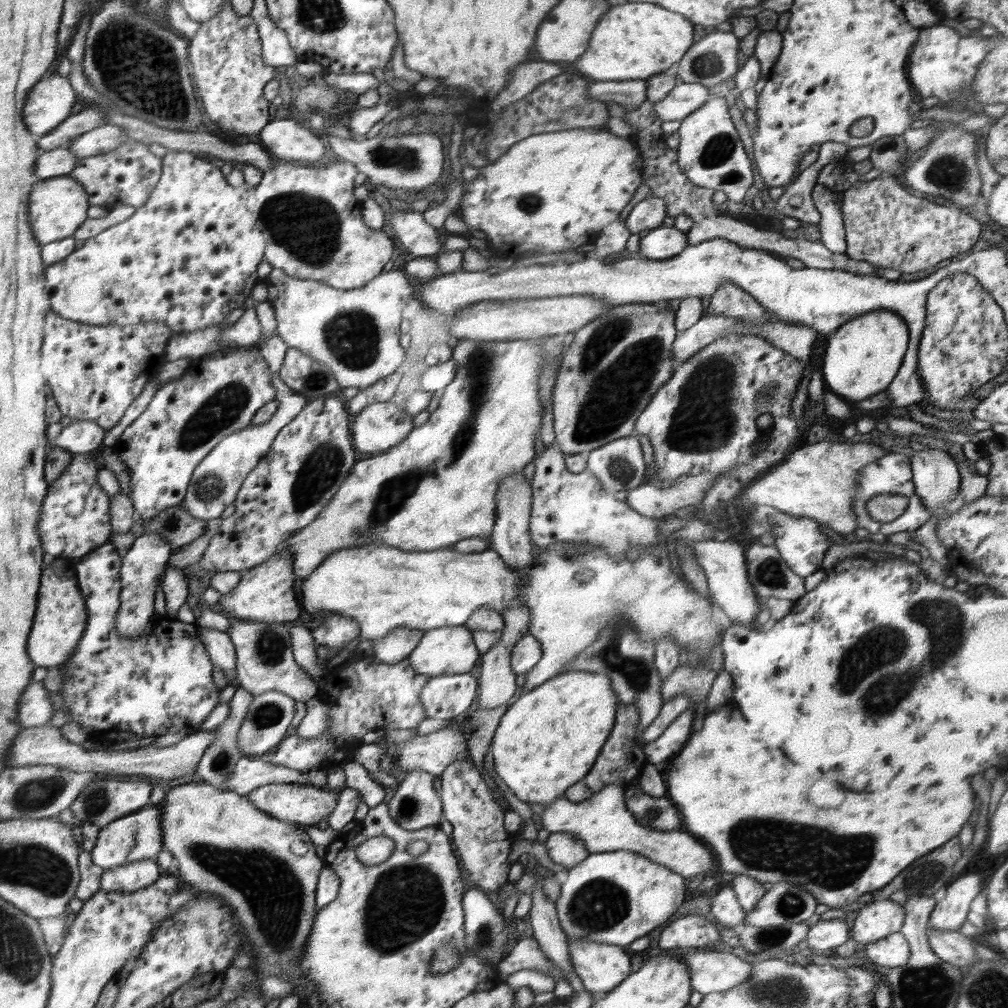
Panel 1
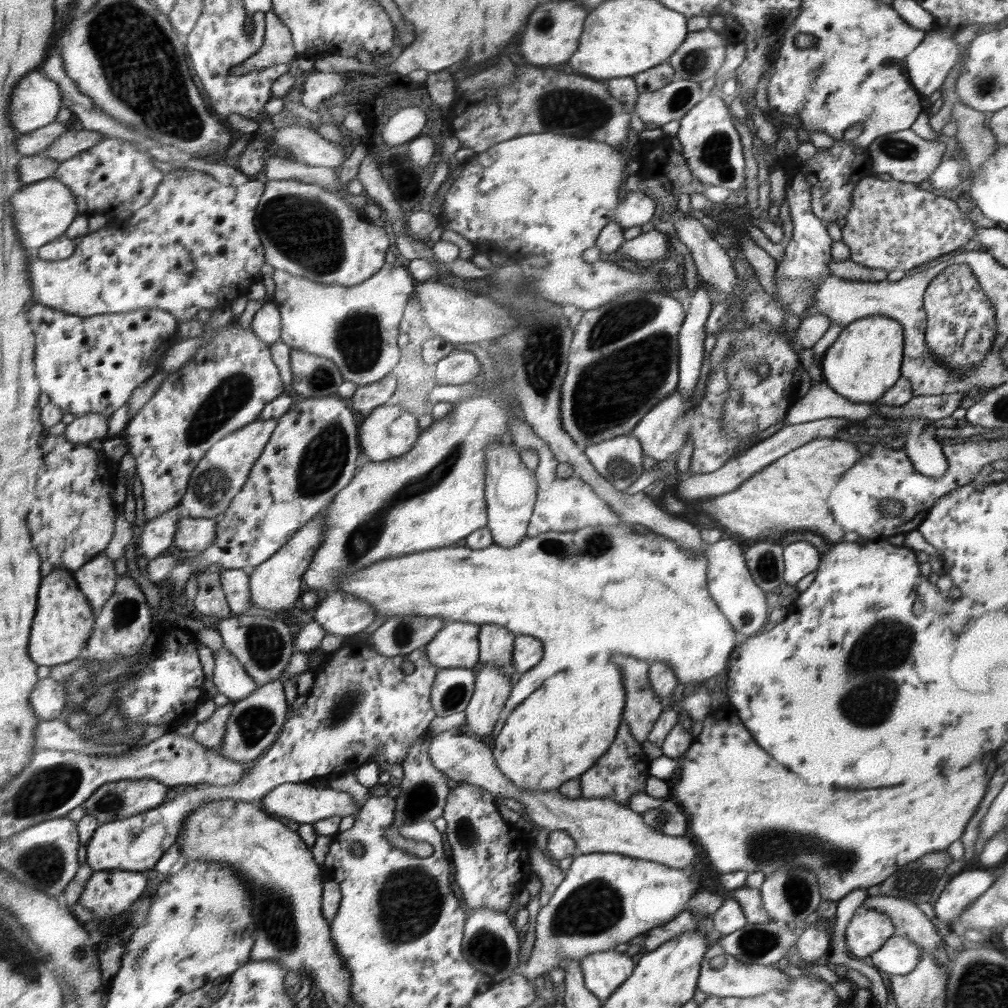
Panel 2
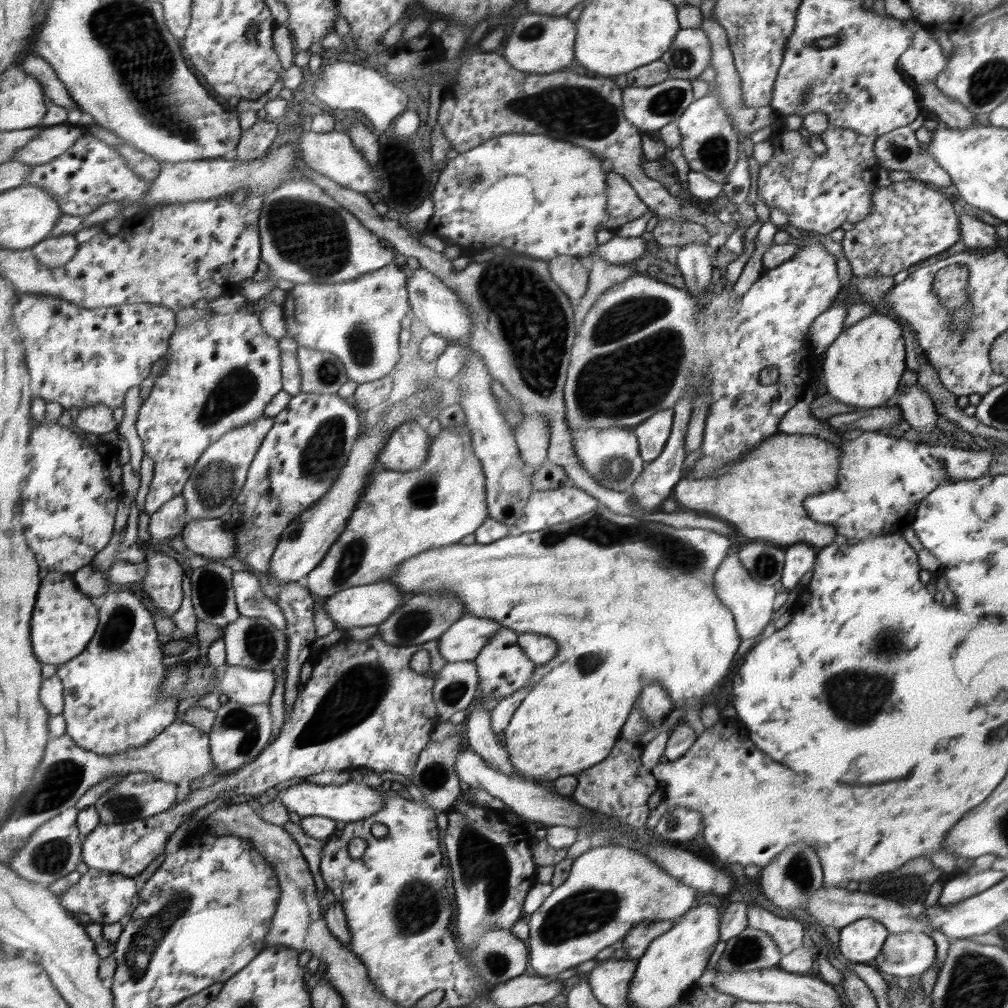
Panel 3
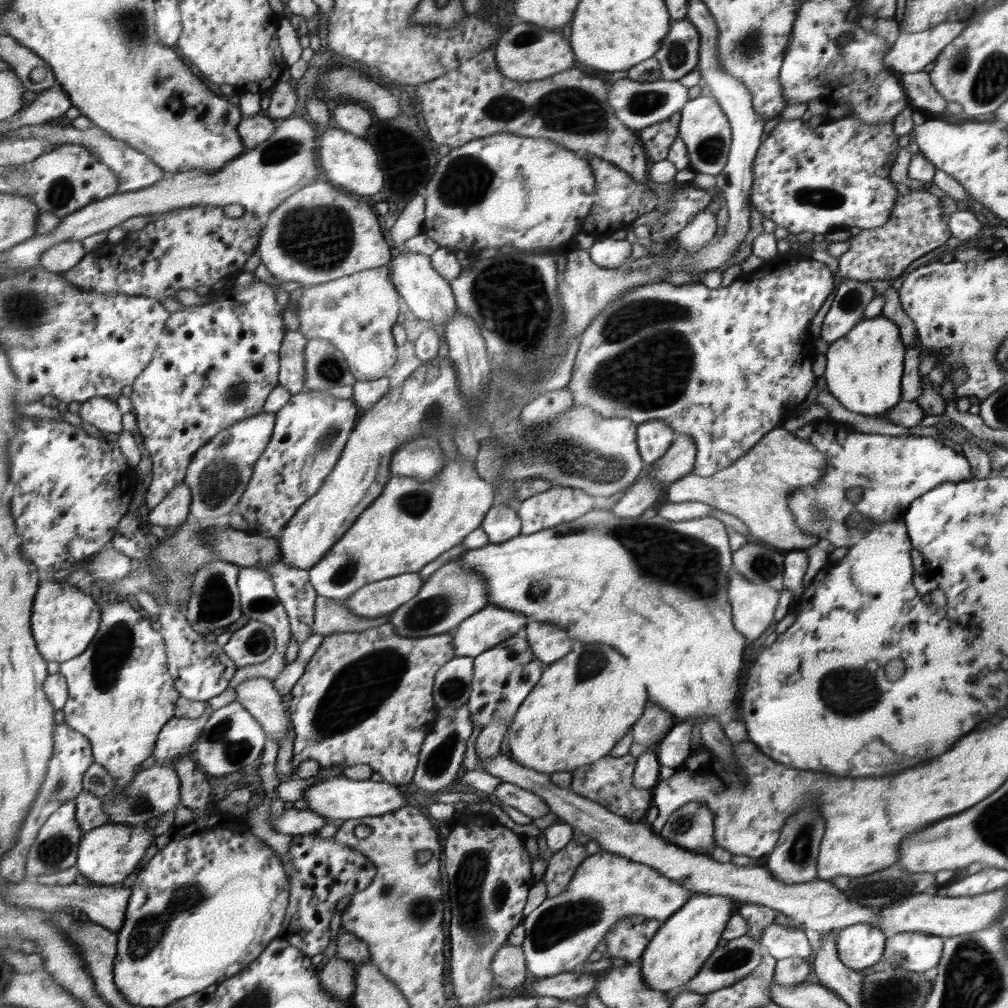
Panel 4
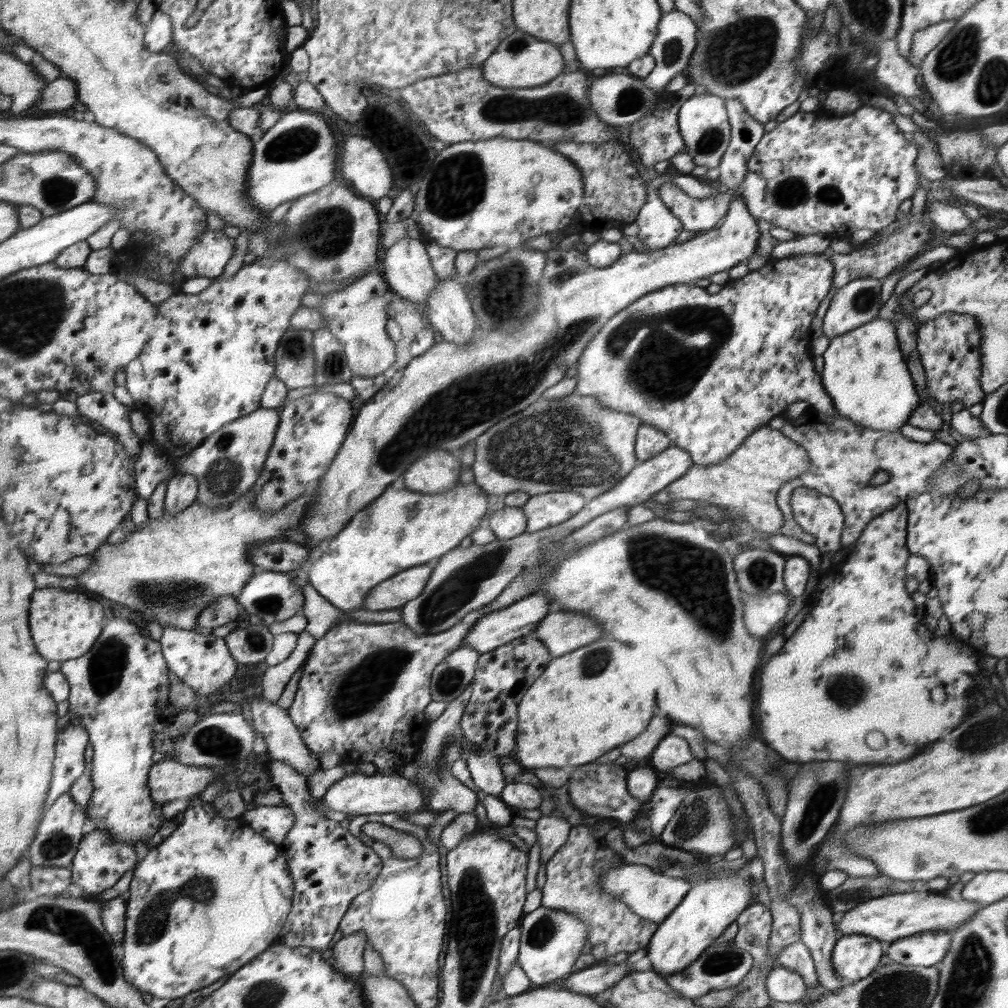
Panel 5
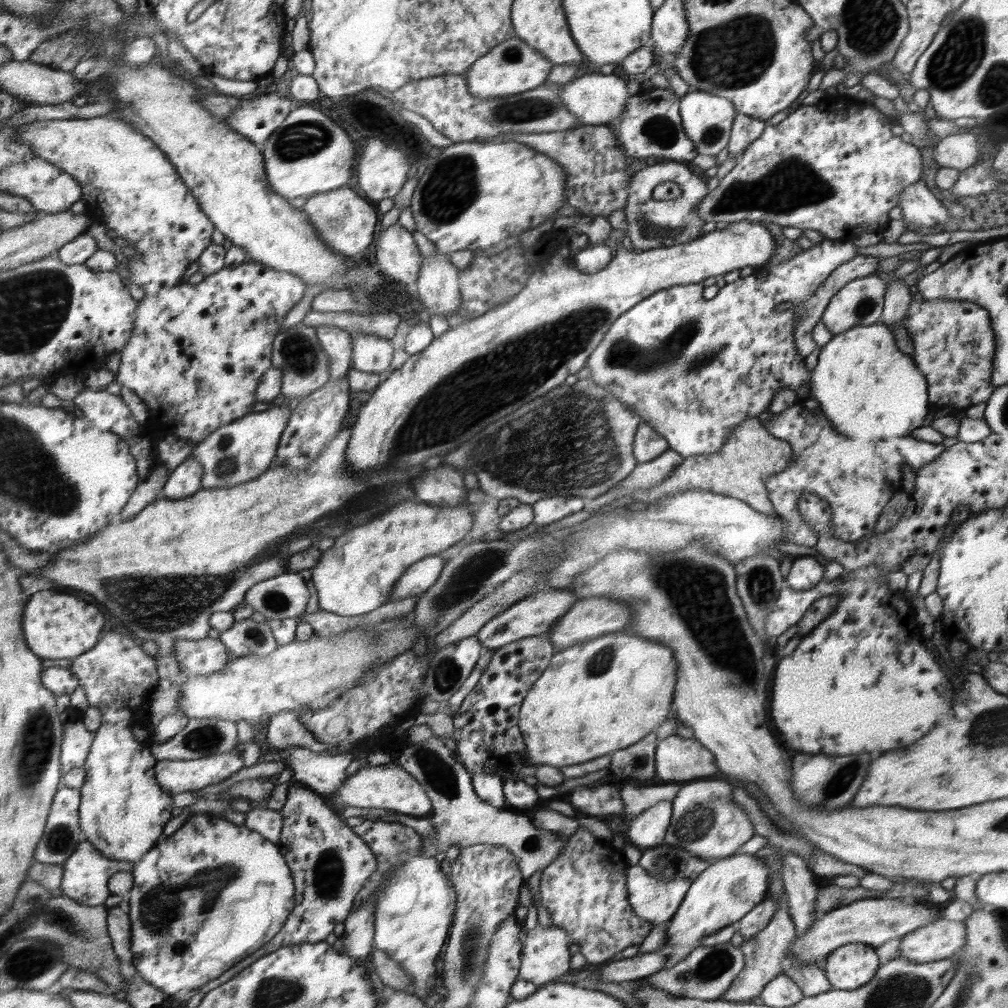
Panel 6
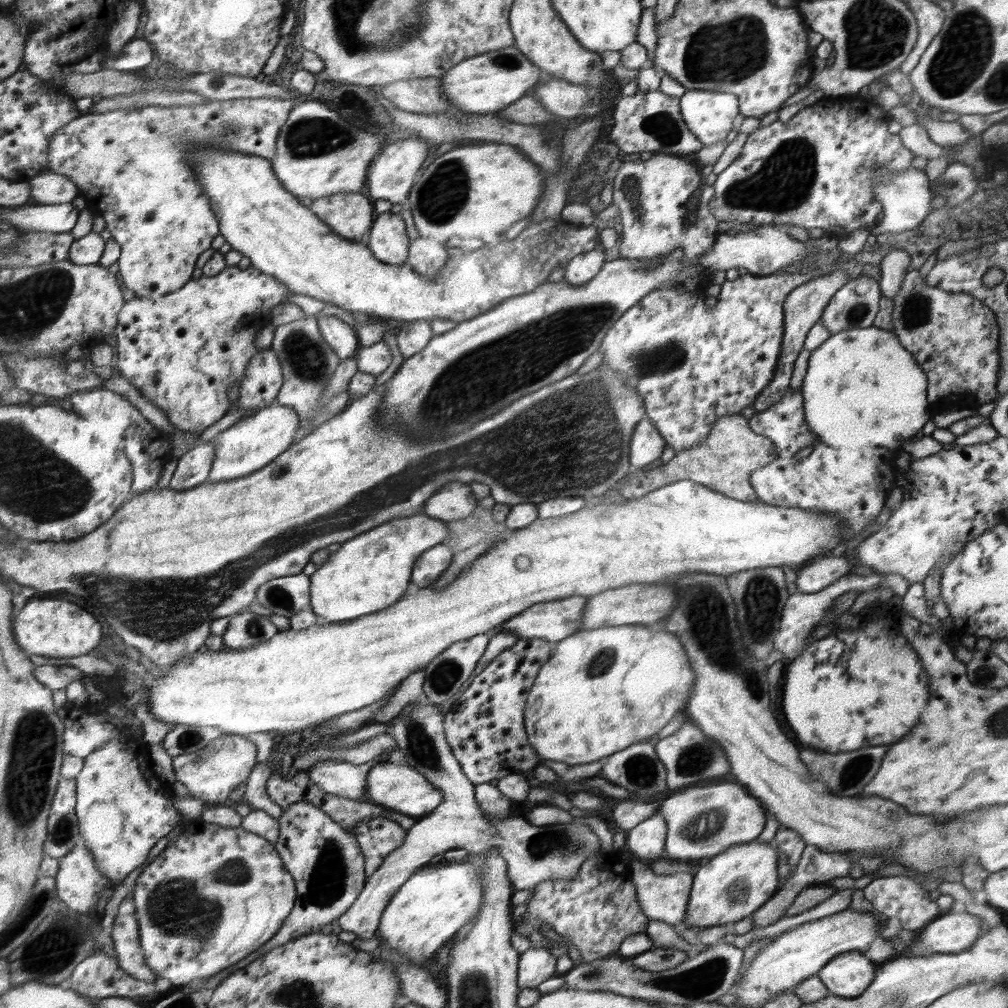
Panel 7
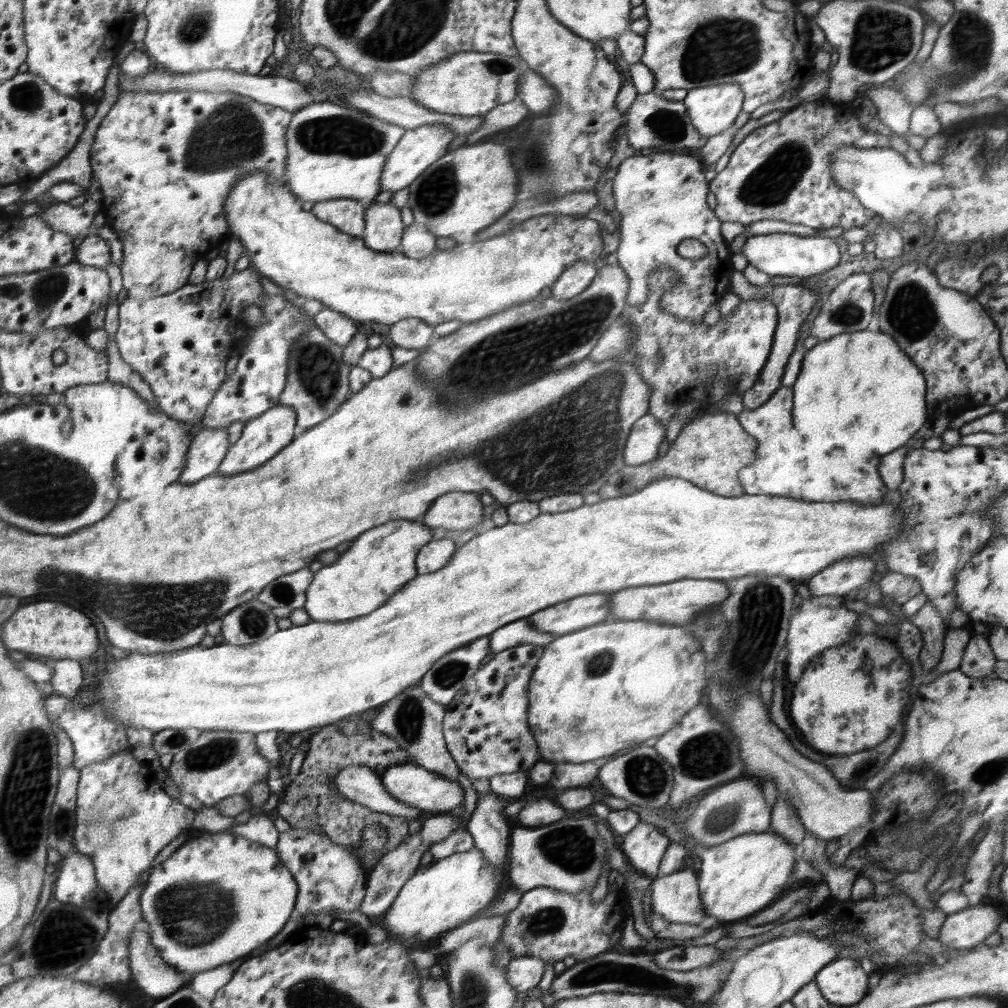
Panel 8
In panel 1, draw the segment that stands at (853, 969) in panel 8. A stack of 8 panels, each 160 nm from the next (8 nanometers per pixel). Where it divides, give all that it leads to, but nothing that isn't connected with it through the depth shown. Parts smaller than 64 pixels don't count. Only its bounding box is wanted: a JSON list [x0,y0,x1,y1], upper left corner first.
[850,900,905,944]

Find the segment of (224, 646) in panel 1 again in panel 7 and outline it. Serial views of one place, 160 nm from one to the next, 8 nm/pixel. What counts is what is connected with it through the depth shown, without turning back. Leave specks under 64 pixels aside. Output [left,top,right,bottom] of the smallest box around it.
[307,757,382,802]

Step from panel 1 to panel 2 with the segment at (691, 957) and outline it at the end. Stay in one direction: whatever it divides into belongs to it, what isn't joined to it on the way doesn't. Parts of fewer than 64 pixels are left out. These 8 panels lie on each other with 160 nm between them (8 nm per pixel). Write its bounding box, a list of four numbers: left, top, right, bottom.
[697,942,791,997]

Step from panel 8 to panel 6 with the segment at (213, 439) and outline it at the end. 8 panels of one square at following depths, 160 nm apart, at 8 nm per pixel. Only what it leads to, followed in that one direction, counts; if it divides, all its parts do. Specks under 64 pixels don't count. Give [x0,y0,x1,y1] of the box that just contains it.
[159,456,202,500]

